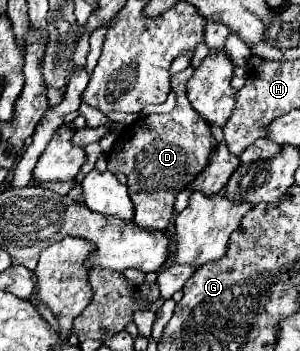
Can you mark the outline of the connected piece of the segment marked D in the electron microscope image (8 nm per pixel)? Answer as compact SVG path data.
M192 67L172 77L176 107L168 115L140 117L120 131L112 151L108 153L108 169L122 171L128 177L128 191L134 203L134 223L146 229L164 231L172 219L176 195L186 189L208 165L216 151L216 141L210 135L208 123L192 109L186 99L186 83L192 77Z

